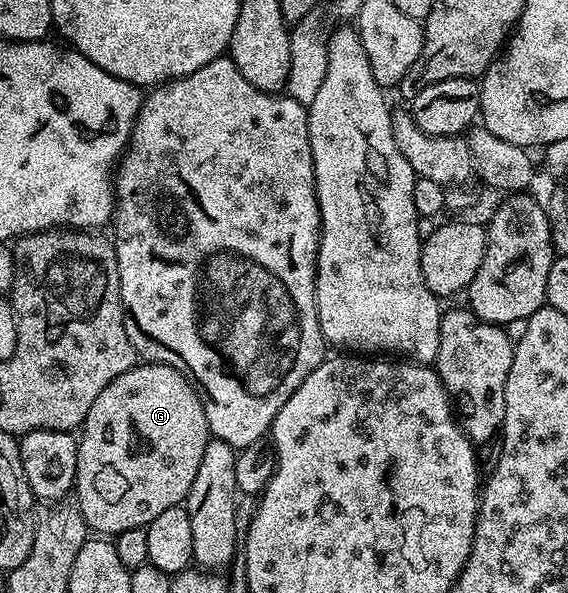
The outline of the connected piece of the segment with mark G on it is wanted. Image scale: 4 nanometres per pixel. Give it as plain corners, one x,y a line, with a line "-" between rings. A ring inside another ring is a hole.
144,361
135,367
131,367
131,369
119,375
114,381
110,381
110,385
106,385
106,389
102,389
102,393
98,393
98,401
94,401
94,405
90,405
90,413
84,418
84,422
79,428
76,445
74,499
75,502
80,504
80,512
84,520
88,522
89,528
101,536
115,537
126,529
147,527
148,524
154,521
154,517
158,517
158,513
162,513
165,509
170,509
171,507
181,506
190,493
194,475
198,472
198,465
201,464
202,455
206,450
209,438
208,422
206,421
206,413
202,409
200,394
193,387
191,379
178,369
174,369
170,365

